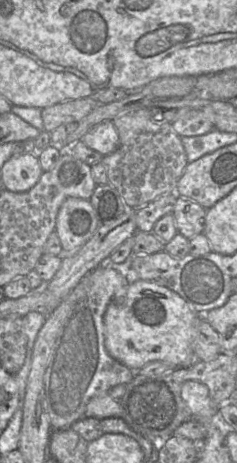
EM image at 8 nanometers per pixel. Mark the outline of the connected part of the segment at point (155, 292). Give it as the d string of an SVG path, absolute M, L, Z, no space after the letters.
M137 280L129 285L123 304L116 303L113 299L107 306L103 317L105 348L113 359L135 373L154 361L171 363L178 368L187 368L199 361L193 350L193 342L200 320L201 316L177 293L156 283Z

